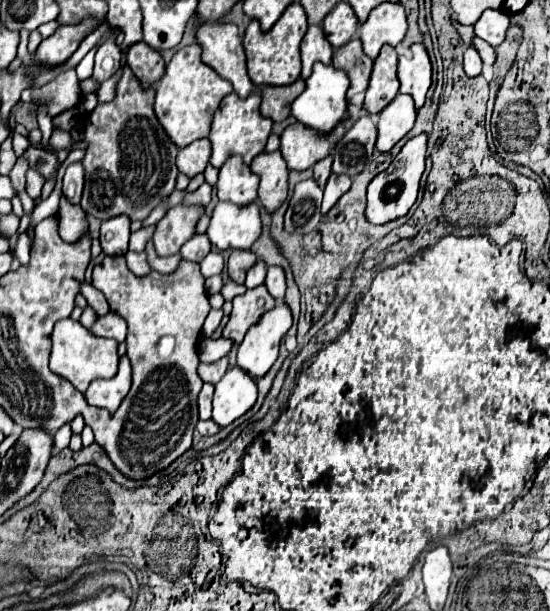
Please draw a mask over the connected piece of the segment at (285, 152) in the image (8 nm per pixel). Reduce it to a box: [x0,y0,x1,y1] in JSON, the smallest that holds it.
[281,124,345,170]

